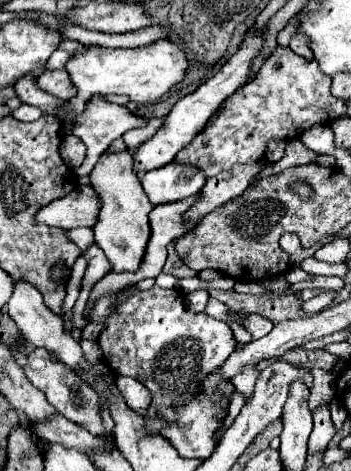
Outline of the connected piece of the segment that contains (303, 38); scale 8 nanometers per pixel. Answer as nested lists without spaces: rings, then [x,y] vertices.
[[[296,34],[294,38],[292,38],[292,42],[290,42],[290,48],[296,52],[296,54],[300,54],[300,56],[304,56],[306,60],[313,60],[314,56],[311,49],[308,47],[309,38],[306,34]]]

